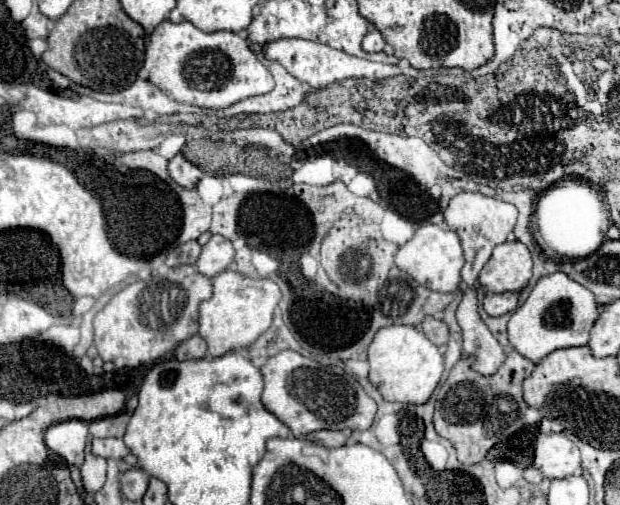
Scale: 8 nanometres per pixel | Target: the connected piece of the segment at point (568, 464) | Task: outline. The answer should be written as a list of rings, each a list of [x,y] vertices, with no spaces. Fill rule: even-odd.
[[[541,433],[535,439],[533,465],[549,479],[561,479],[579,473],[581,453],[565,433]]]

